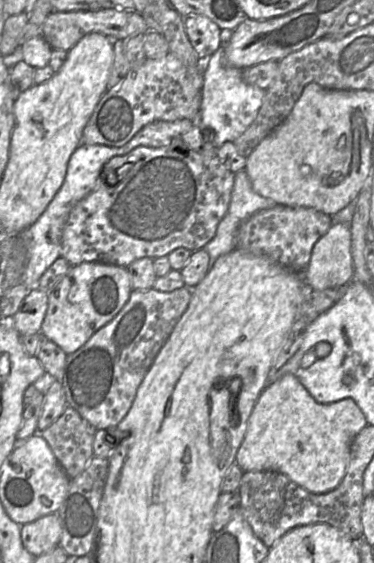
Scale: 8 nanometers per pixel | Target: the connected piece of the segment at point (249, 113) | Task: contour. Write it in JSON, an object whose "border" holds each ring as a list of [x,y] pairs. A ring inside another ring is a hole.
{"border":[[[232,30],[221,31],[221,46],[203,62],[203,87],[201,107],[196,124],[210,132],[215,147],[236,140],[255,120],[263,103],[265,90],[244,81],[242,69],[230,66],[225,61],[224,44]]]}

